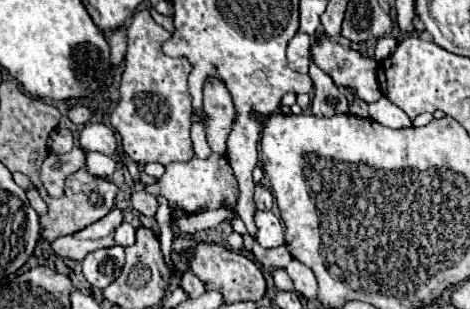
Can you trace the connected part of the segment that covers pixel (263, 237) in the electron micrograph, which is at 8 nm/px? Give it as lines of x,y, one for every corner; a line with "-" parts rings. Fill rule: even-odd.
257,212
255,224
257,224
257,230
259,230
257,240
263,248
275,248
275,246
285,244
281,220
273,212

